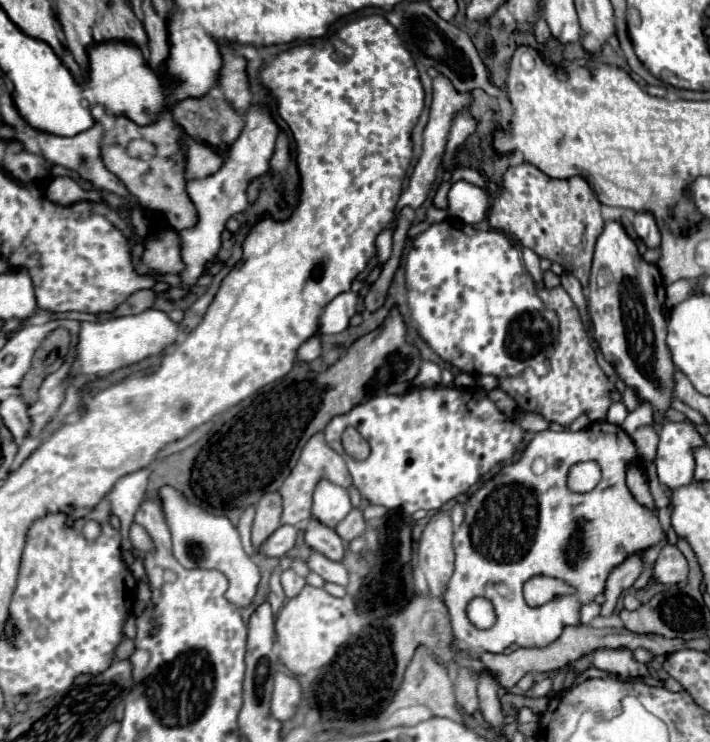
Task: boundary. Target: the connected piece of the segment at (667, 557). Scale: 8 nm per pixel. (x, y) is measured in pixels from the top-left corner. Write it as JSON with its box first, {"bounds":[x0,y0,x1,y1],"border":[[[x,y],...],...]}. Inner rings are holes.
{"bounds":[652,545,688,585],"border":[[[666,545],[660,553],[660,557],[656,559],[652,577],[664,585],[686,581],[688,579],[688,563],[686,563],[682,551],[674,545]]]}

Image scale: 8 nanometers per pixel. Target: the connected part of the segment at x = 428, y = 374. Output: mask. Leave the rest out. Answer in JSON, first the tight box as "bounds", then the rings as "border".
{"bounds":[412,361,440,387],"border":[[[424,361],[418,377],[412,381],[414,387],[426,387],[426,385],[440,385],[440,367],[436,363]]]}

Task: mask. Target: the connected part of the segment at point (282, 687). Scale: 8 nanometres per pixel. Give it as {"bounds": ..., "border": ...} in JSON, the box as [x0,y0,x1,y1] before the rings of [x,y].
{"bounds":[272,673,302,721],"border":[[[276,673],[274,693],[272,693],[272,713],[278,721],[286,721],[296,713],[296,707],[302,699],[302,685],[296,677],[286,673]]]}

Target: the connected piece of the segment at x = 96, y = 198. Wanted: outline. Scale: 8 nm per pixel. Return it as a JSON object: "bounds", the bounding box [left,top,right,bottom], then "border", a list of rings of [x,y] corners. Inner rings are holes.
{"bounds":[46,176,104,205],"border":[[[63,176],[52,178],[46,189],[46,197],[60,205],[72,205],[81,200],[104,203],[99,191],[86,191],[75,180]]]}

